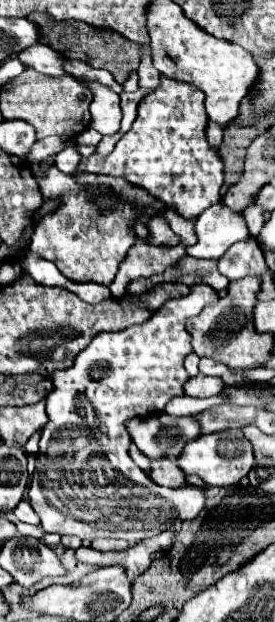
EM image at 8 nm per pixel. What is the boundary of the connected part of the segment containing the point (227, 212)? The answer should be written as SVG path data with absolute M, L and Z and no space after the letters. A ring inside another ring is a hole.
M222 203L208 207L196 221L198 243L186 253L196 259L220 259L230 245L250 237L242 215L234 213Z

